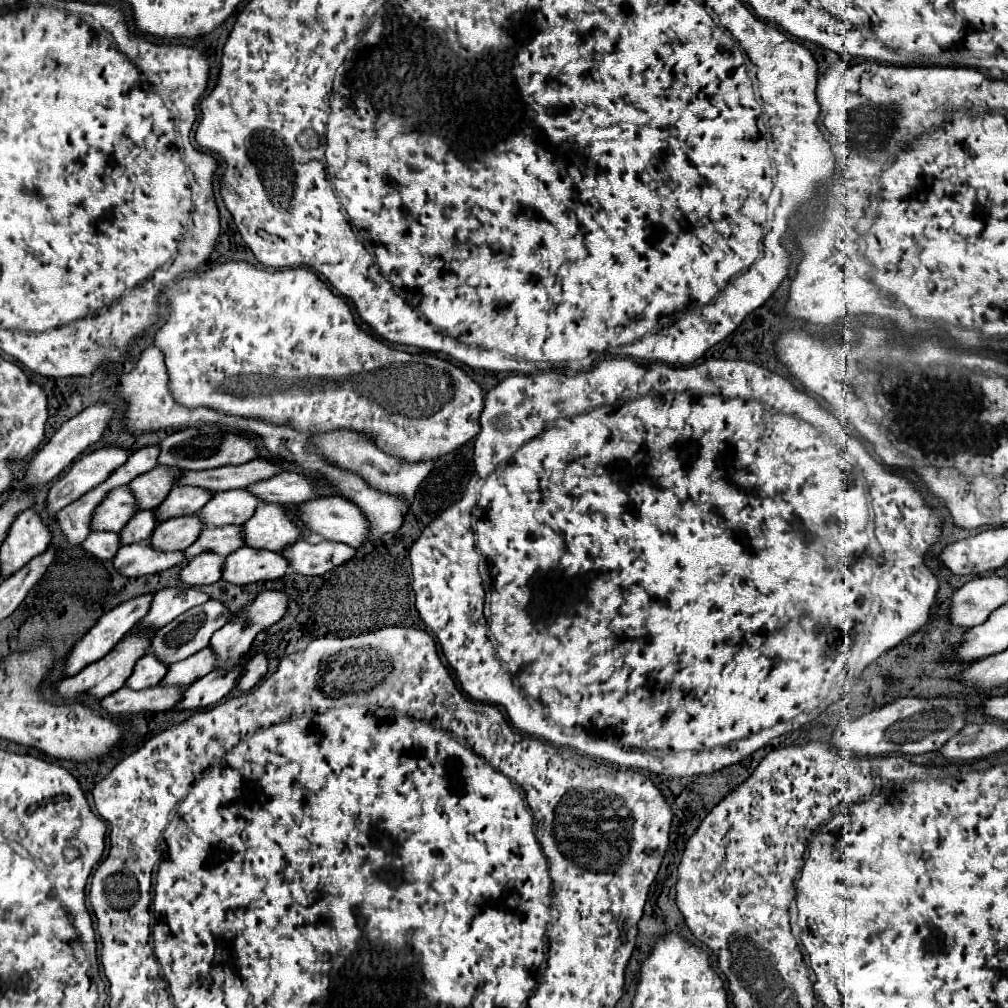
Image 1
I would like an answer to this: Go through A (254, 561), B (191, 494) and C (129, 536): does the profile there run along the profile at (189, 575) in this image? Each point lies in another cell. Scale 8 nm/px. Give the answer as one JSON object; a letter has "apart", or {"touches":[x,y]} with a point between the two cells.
{"A":{"touches":[223,568]},"B":"apart","C":"apart"}

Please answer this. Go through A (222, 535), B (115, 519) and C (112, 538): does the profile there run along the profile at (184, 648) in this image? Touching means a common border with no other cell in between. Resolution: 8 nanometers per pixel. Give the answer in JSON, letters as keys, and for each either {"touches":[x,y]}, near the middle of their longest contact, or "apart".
{"A":"apart","B":"apart","C":"apart"}

